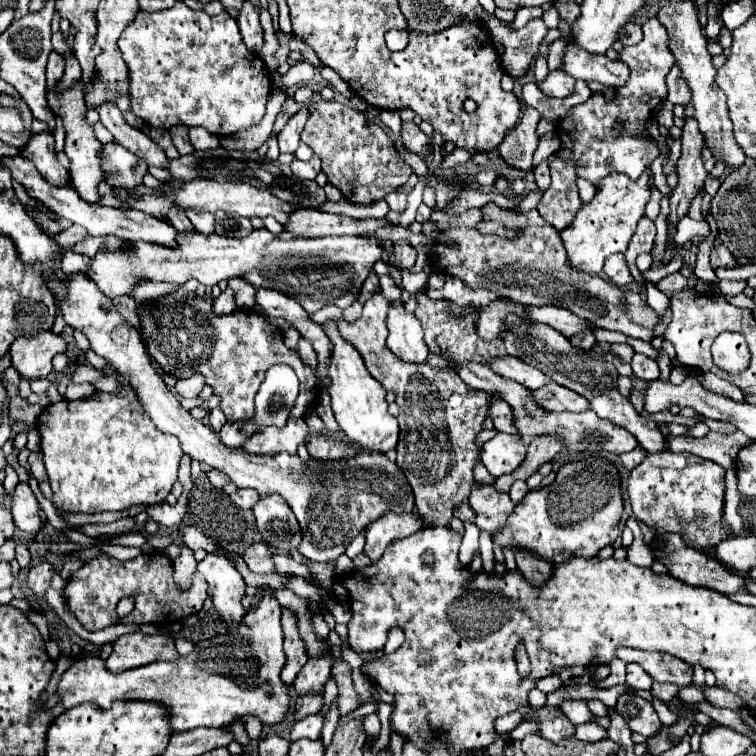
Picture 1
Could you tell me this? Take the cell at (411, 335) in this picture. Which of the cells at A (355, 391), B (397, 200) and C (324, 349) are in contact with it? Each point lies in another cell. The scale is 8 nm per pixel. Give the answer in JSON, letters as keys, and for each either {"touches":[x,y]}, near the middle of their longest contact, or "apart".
{"A":"apart","B":"apart","C":"apart"}

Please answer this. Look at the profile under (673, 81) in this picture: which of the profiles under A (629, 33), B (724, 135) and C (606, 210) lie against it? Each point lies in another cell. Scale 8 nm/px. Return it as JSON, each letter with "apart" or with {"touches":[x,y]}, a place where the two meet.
{"A":"apart","B":{"touches":[684,80]},"C":"apart"}

